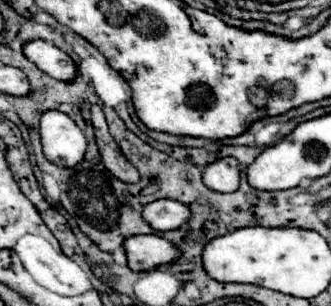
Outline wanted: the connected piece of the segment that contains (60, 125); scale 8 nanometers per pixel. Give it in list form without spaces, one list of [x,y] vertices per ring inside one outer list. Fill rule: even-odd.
[[[46,111],[40,119],[40,137],[42,151],[50,163],[72,167],[84,159],[86,137],[66,113]]]

